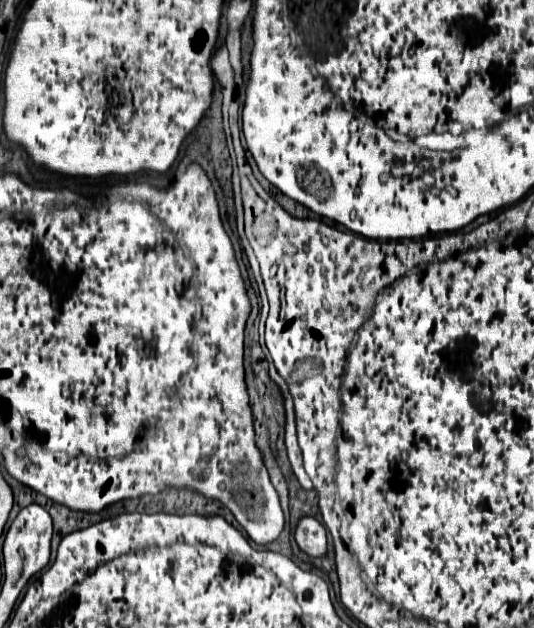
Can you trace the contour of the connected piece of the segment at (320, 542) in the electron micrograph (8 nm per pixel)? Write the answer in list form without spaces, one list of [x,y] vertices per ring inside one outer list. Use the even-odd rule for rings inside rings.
[[[314,517],[300,519],[296,531],[294,531],[296,543],[304,553],[310,557],[324,557],[328,553],[328,533],[322,523],[318,523]]]

